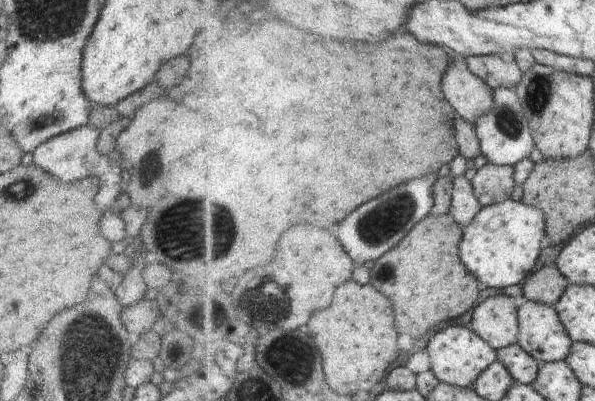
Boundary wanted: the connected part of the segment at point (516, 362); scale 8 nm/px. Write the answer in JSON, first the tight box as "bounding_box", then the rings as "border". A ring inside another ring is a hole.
{"bounding_box":[498,344,541,385],"border":[[[520,344],[500,349],[498,360],[505,363],[516,383],[533,385],[540,376],[541,362]]]}

